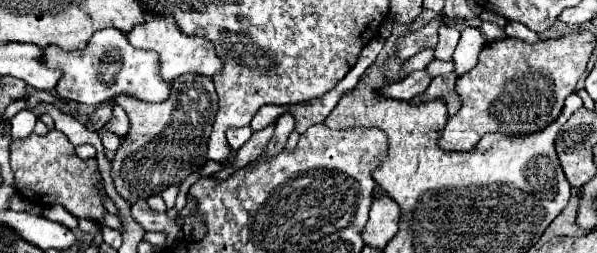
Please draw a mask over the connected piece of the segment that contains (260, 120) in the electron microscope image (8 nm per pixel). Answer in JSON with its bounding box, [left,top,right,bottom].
[251,106,285,132]

